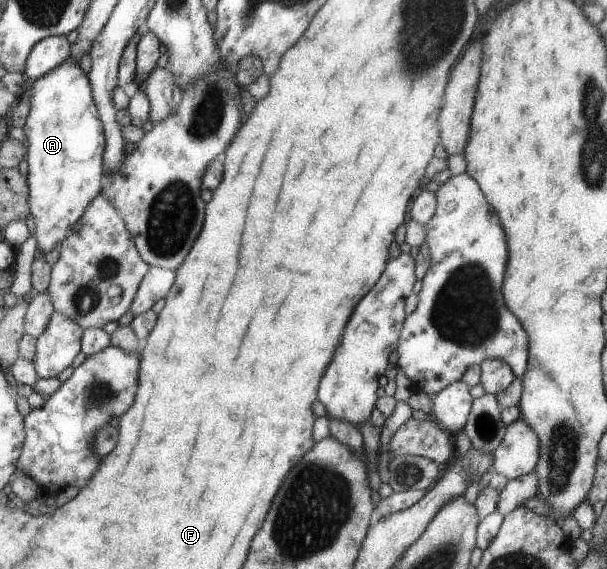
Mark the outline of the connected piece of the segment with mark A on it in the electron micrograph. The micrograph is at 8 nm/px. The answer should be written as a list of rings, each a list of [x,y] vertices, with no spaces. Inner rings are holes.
[[[69,56],[59,64],[55,66],[53,70],[49,70],[47,74],[43,74],[41,78],[37,78],[31,86],[31,98],[29,98],[30,108],[25,121],[22,126],[23,132],[26,136],[26,157],[24,158],[28,164],[28,172],[26,177],[26,183],[28,186],[28,214],[33,221],[33,236],[35,236],[36,248],[45,255],[50,250],[53,250],[57,244],[59,244],[67,235],[71,225],[81,218],[85,208],[89,206],[89,202],[97,196],[97,192],[100,192],[101,185],[103,183],[102,172],[102,154],[104,151],[104,132],[102,128],[102,122],[99,120],[95,104],[93,104],[93,98],[91,96],[91,88],[89,86],[87,74],[85,74],[79,63],[73,62]]]

